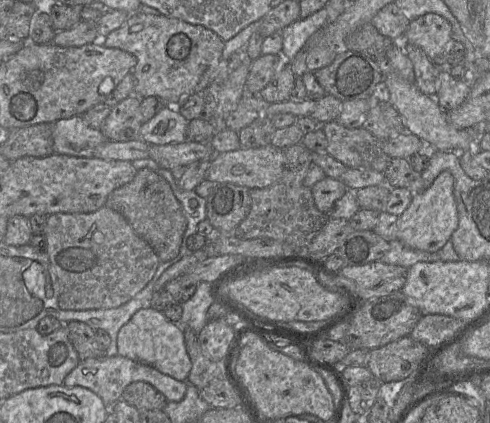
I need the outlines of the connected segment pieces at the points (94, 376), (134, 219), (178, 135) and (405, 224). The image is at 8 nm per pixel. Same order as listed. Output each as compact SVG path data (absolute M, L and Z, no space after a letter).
M104 355L100 358L90 358L80 361L65 377L63 385L66 387L81 386L87 388L98 395L107 406L111 407L121 399L124 389L129 384L137 381L144 381L151 384L165 396L168 402L179 402L184 398L186 393L187 386L184 381L177 381L149 365L133 361L120 355L113 357Z
M139 169L130 182L109 194L105 206L123 215L137 235L151 245L161 262L178 256L187 228L186 216L171 186L156 170Z
M166 105L152 119L143 123L140 139L150 145L184 142L187 140L188 122L176 106Z
M443 171L428 188L414 191L411 203L398 218L397 239L414 250L438 252L447 241L451 240L458 224L454 177L449 171Z

